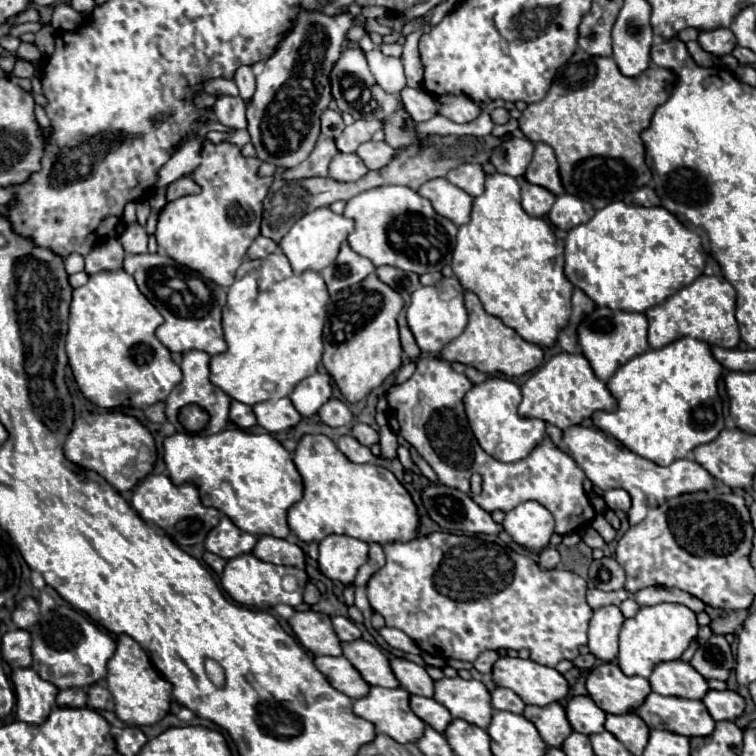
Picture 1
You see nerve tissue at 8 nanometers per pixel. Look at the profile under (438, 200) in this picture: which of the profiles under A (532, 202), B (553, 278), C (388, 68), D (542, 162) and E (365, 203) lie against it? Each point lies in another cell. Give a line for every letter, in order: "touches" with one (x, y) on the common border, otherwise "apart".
A: apart
B: touches (469, 214)
C: apart
D: apart
E: touches (435, 209)

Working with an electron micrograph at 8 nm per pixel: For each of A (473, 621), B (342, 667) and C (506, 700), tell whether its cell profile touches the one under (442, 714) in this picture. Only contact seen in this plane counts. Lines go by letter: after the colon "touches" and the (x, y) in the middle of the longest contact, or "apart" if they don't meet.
A: apart
B: apart
C: apart

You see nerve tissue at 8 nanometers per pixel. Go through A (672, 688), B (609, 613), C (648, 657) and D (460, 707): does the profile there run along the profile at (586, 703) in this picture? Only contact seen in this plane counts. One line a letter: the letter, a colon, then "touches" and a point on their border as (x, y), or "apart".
A: apart
B: apart
C: apart
D: apart

